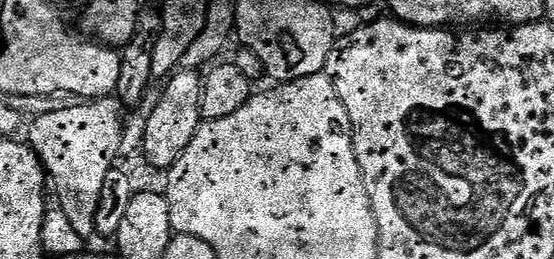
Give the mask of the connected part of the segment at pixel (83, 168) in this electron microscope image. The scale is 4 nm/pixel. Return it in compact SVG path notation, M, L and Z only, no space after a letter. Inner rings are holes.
M158 93L144 94L123 130L127 108L116 95L105 95L98 100L74 102L69 106L53 108L37 117L31 128L30 145L40 148L43 164L50 176L59 200L59 207L67 214L69 222L81 238L93 234L94 218L98 212L103 192L104 177L114 169L116 158L121 152L125 156L139 154L144 149L147 121L158 107Z

